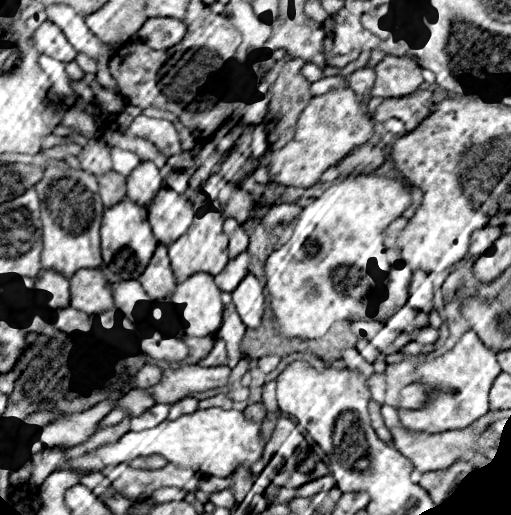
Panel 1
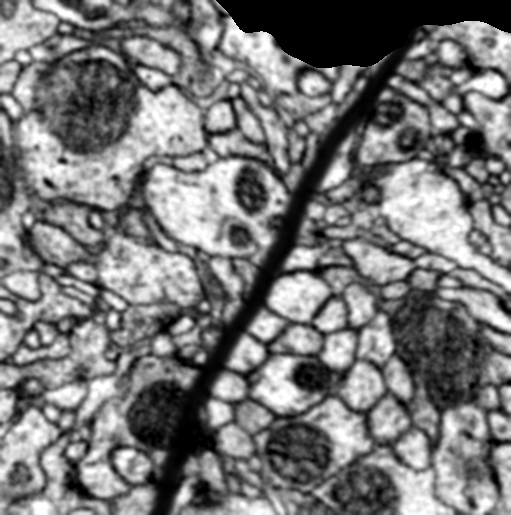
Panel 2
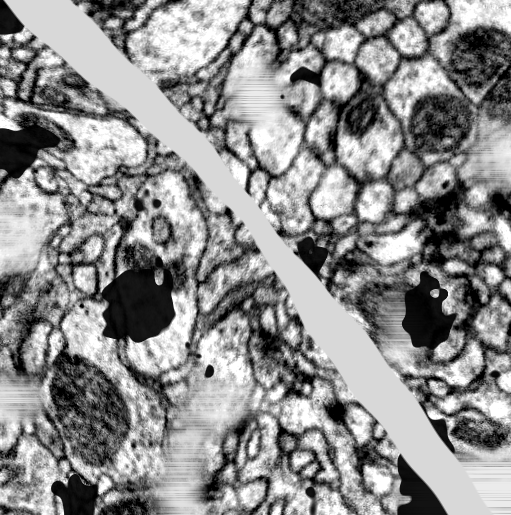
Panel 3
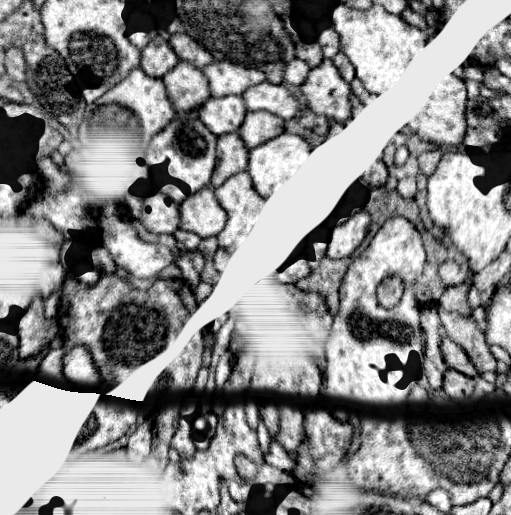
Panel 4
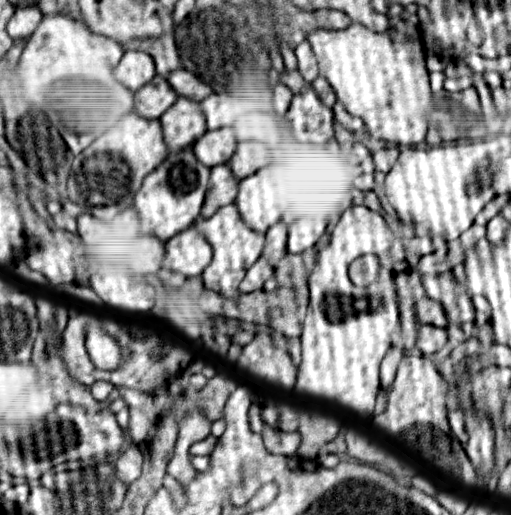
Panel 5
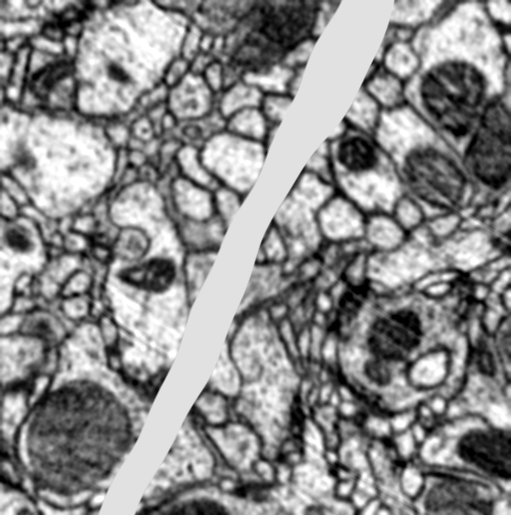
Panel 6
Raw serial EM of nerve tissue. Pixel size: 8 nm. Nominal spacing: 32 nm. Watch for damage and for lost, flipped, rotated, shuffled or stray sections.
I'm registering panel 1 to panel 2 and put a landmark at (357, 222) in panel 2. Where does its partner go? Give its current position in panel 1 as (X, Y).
(239, 388)

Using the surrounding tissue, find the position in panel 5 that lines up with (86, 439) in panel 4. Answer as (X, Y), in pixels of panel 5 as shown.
(67, 451)

